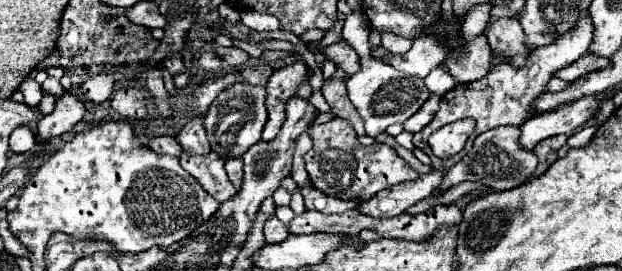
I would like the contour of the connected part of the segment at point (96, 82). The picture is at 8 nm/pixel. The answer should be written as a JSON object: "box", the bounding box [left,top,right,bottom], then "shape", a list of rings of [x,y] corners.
{"box":[81,75,115,103],"shape":[[[97,75],[97,77],[89,77],[81,85],[81,93],[91,103],[103,103],[111,97],[113,85],[115,85],[115,79],[111,75]]]}

